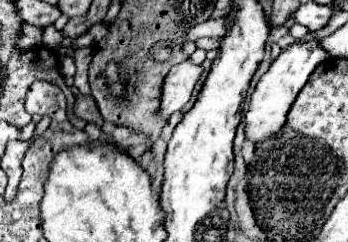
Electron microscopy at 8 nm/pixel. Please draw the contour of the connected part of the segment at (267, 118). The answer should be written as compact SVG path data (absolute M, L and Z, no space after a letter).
M316 42L306 44L292 44L288 46L270 66L270 70L260 78L246 112L246 138L256 146L260 142L266 142L274 136L278 136L286 124L286 116L302 90L302 86L308 82L314 68L326 60L326 50L320 50Z

